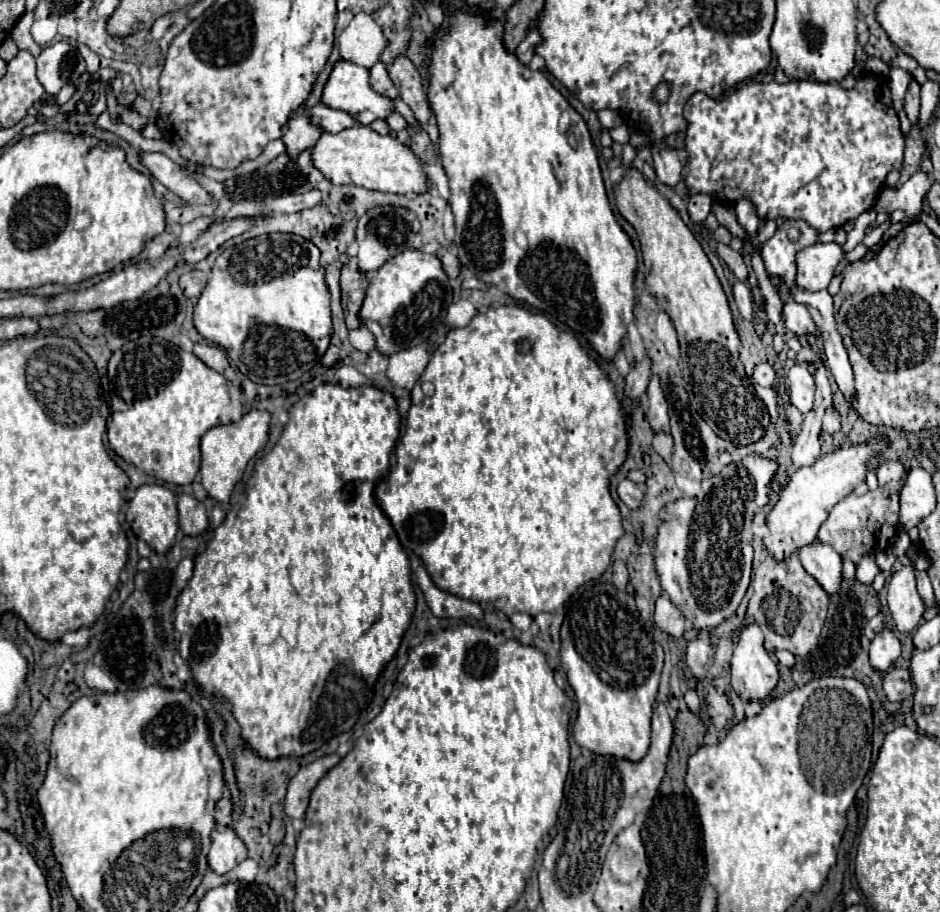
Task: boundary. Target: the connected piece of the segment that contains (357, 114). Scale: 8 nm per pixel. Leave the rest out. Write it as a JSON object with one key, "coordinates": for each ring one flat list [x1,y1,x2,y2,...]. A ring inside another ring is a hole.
{"coordinates":[[338,60,334,64,334,70,332,70,332,74,328,78,328,84,324,88,324,94,322,94,322,102,326,106,330,106,330,108,348,112,362,126,368,126,374,120,384,120,390,112,394,112,394,102,390,98,382,98,380,94,376,94,372,90,372,86,370,86,370,70,362,68,358,64,346,62,346,60]]}

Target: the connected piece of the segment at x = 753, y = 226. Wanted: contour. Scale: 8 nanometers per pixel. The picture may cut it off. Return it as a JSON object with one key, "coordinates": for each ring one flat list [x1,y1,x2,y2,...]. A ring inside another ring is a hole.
{"coordinates":[[740,198,740,200,736,200,734,208,736,208,738,222,744,226,744,230,748,232,748,236,756,236,756,232,758,232,758,214,756,214,756,206,754,206,748,198]]}

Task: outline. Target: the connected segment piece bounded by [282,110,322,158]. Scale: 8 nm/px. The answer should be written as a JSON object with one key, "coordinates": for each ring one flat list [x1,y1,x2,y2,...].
{"coordinates":[[302,110,298,112,282,130,282,140,288,148,290,158,296,158,302,150,312,148,322,134,322,128,310,122,310,116]]}

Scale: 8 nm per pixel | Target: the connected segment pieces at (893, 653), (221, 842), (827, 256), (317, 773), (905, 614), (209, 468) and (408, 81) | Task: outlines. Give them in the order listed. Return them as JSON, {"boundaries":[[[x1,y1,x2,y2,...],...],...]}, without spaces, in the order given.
{"boundaries":[[[884,628,870,644,870,664,876,670,888,670,900,656,900,640,892,630]],[[216,826,212,830,212,848,208,854,208,866,216,874,226,874,248,858,244,840,230,826]],[[820,244,808,246,798,252,798,276,796,282,802,290,818,292,826,290,834,278,836,266,846,258,840,244]],[[332,754,332,756,318,758,316,762,298,770,298,774,290,780,286,800,284,800,284,810,286,810,288,818,298,818,298,820,304,818,304,812,308,808,308,800,310,800,314,786,338,762,340,762,340,756]],[[912,566,900,568,888,584,888,606,896,622,896,628,906,634,912,632,924,614,924,600,916,592,916,580]],[[250,410,242,416,240,422,232,422,226,426,210,428,202,436,202,466,200,466,200,482,206,488,208,496,216,502,226,504,236,482,242,478,246,464,254,458,254,454,266,444,268,440,268,424,270,414,262,410]],[[396,56,394,62,388,66,388,73,394,86,398,86,402,100,412,108,416,120,420,124,426,124,428,118,432,116,432,110,430,110,424,80,422,80,418,68,406,56]]]}

